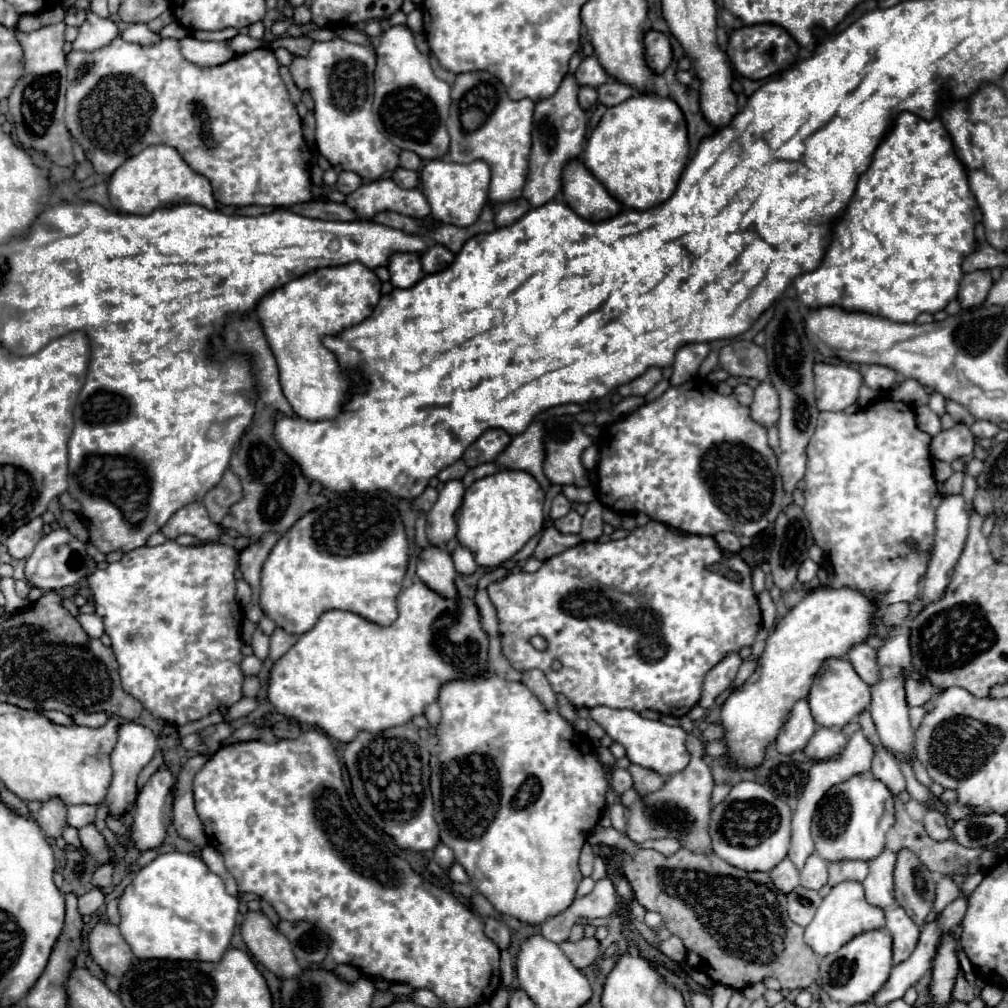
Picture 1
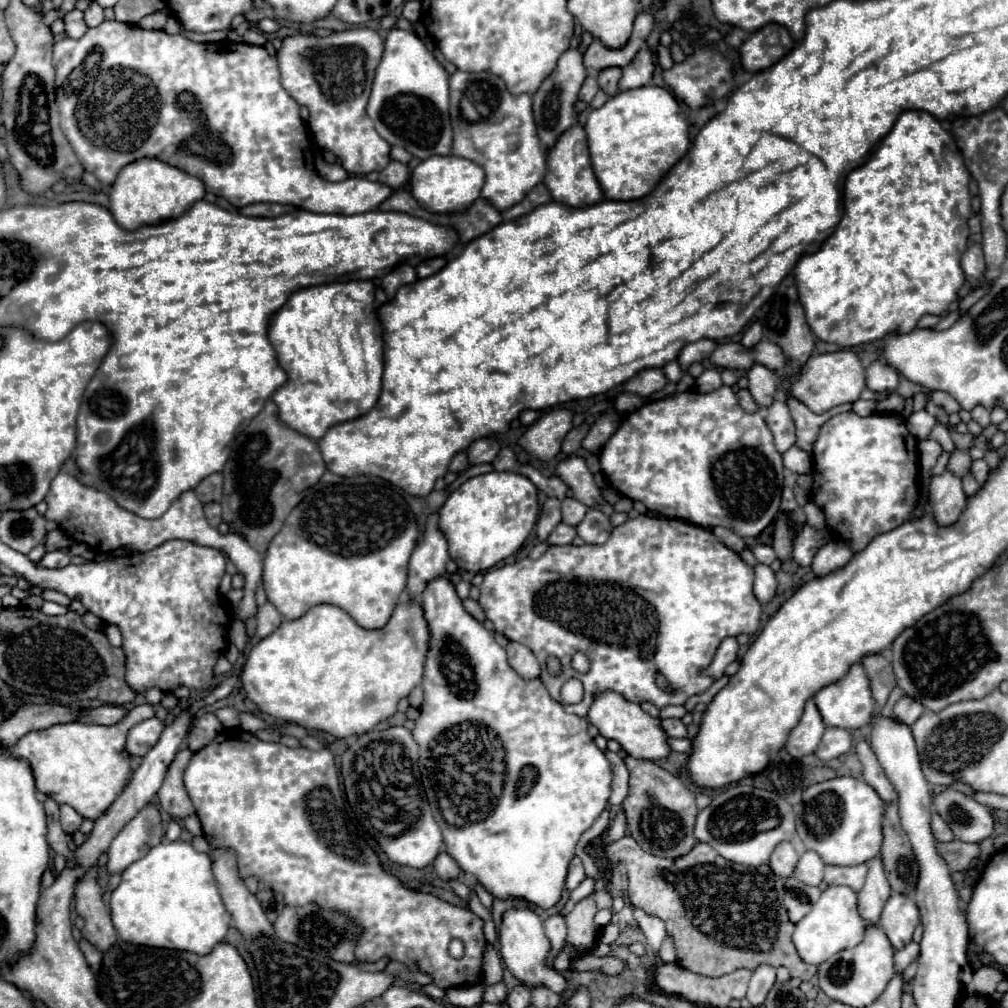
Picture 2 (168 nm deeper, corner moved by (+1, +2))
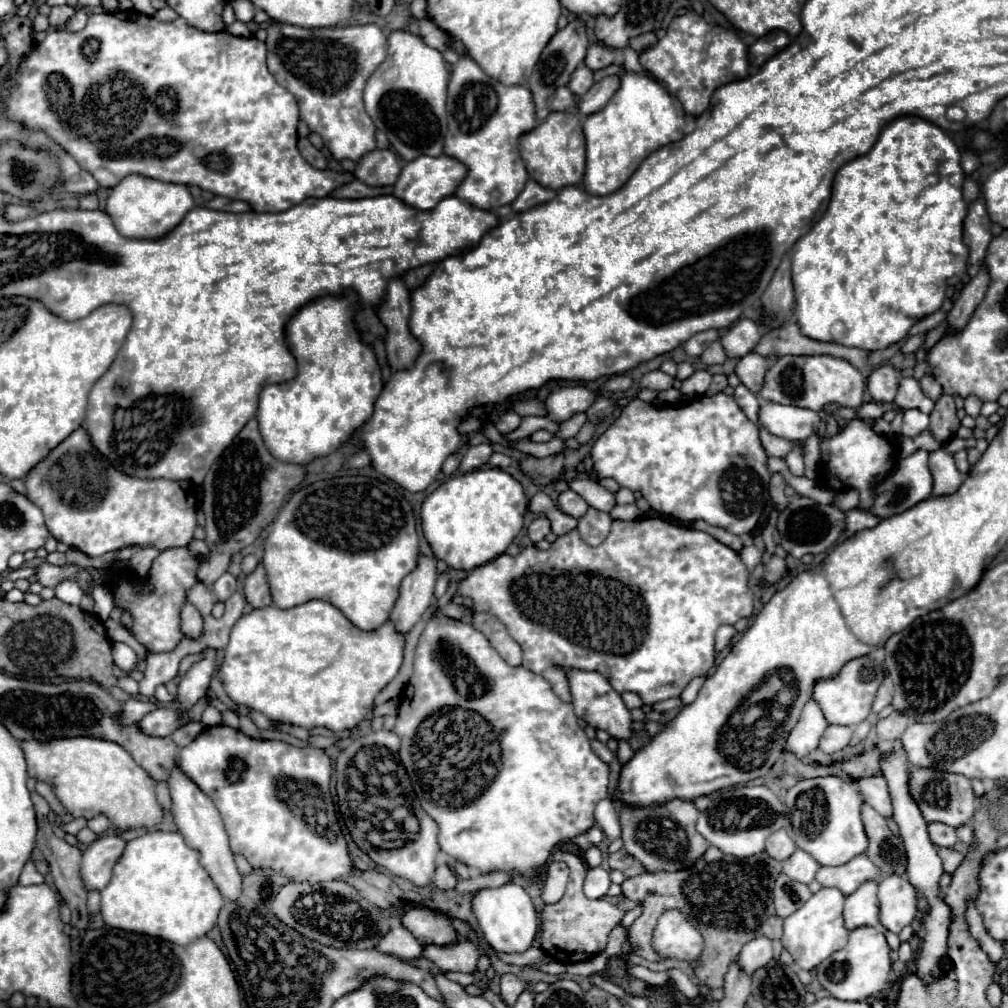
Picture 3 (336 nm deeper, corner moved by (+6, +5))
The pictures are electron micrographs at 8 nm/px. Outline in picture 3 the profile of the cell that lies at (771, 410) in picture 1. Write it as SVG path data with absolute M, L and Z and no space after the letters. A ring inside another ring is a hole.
M748 353L744 357L740 357L738 365L736 365L736 375L740 377L740 381L752 391L758 393L762 383L764 383L764 373L766 373L768 365L766 359L760 357L758 353Z

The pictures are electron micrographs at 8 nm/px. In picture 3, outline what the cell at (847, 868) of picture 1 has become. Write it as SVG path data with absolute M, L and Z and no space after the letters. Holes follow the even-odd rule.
M862 853L854 857L850 863L840 867L820 867L816 873L816 881L822 887L836 887L844 895L852 895L864 881L874 881L880 877L880 869L872 865L872 861Z

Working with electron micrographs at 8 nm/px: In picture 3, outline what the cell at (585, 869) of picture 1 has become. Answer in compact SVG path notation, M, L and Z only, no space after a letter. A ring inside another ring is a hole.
M550 861L542 877L542 899L544 903L556 903L564 895L568 883L568 867L562 861Z

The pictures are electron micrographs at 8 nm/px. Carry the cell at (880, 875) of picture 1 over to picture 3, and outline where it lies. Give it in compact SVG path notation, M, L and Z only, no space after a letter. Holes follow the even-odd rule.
M868 881L858 891L854 891L852 895L846 897L844 925L848 925L850 931L856 927L864 927L864 925L868 925L868 927L880 925L876 889L878 889L876 883Z

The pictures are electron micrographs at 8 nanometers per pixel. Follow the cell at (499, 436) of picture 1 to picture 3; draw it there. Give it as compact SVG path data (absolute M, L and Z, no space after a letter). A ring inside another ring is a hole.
M474 445L474 447L470 447L466 451L466 455L462 457L462 461L460 461L460 471L468 473L468 471L474 471L474 469L486 465L490 455L492 455L490 445Z

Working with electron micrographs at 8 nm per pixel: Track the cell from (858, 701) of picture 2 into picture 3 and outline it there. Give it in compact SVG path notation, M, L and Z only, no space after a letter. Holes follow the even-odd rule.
M862 655L862 657L856 657L856 659L848 661L836 677L818 681L814 685L814 695L812 697L820 705L828 723L858 725L860 721L864 721L870 715L872 701L876 697L876 689L882 685L884 677L886 677L886 669L876 659L872 659L868 655Z

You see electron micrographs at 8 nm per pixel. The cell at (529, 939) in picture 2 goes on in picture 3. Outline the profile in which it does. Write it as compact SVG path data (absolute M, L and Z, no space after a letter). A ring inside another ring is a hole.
M506 883L500 887L476 891L472 897L472 913L478 919L484 939L498 953L526 951L532 945L534 935L538 933L538 925L540 925L540 917L532 905L530 895L524 891L524 887L520 887L516 883Z

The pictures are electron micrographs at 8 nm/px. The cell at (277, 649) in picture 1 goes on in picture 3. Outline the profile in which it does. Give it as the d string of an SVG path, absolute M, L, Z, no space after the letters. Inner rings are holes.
M258 563L258 567L246 577L244 595L246 595L246 601L250 603L250 607L264 607L264 605L272 603L270 585L268 585L262 563Z

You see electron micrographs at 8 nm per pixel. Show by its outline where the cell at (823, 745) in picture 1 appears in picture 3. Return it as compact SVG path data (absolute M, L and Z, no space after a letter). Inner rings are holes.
M830 725L824 733L824 737L820 739L820 749L828 755L836 753L836 751L842 751L850 739L852 739L852 733L854 729L852 727L842 727L842 725Z

